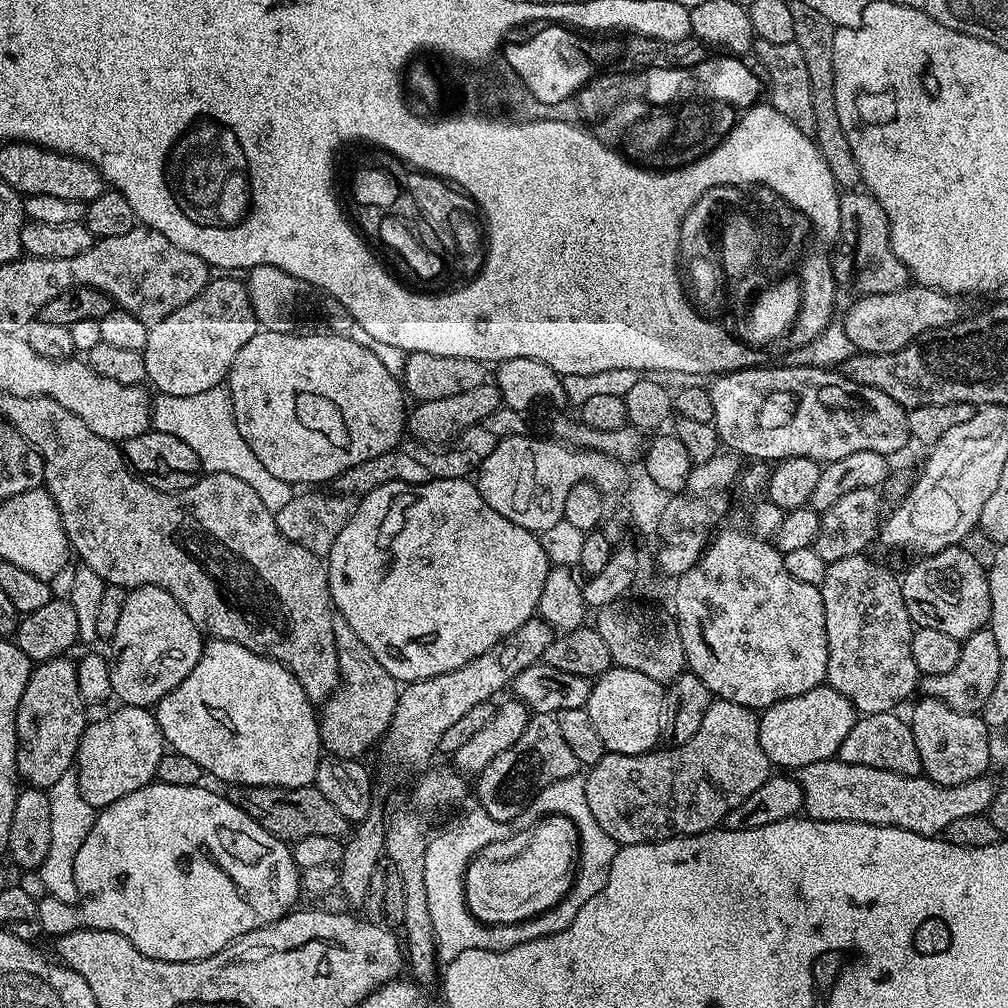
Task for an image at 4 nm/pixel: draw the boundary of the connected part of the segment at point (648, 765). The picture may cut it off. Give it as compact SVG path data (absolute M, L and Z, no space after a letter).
M713 702L702 718L702 726L698 726L698 730L685 744L672 744L667 746L668 748L660 746L653 751L643 752L637 756L605 751L604 757L596 764L591 765L584 776L586 803L590 806L590 814L594 814L594 822L598 822L598 826L602 826L604 833L620 846L657 844L659 840L672 840L675 836L701 836L704 832L719 829L723 825L724 819L730 814L730 810L734 810L734 806L741 804L745 798L750 798L750 794L754 794L754 790L758 790L758 786L762 786L762 782L766 782L768 777L773 775L774 765L766 758L766 750L762 750L762 742L758 738L759 725L760 717L753 709L727 702Z

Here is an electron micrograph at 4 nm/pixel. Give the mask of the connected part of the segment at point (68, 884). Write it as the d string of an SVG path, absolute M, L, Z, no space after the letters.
M74 766L66 770L62 777L54 782L54 786L47 789L47 794L50 802L50 849L46 860L38 869L38 876L47 891L45 893L51 899L59 901L60 904L74 906L79 903L77 884L74 882L74 860L96 821L96 810L82 796Z

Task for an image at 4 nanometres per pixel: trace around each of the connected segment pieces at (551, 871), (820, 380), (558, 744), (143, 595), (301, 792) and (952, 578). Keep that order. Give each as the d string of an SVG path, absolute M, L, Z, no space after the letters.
M543 816L540 820L531 821L521 832L516 832L510 838L506 838L502 842L494 842L488 844L473 860L468 863L468 873L464 876L464 901L468 904L470 914L478 922L483 924L517 924L523 920L534 918L538 914L542 914L546 910L550 910L555 904L559 904L560 899L572 889L572 881L576 875L576 870L580 862L580 835L574 826L574 822L570 822L570 818L565 816Z
M757 366L754 368L743 368L742 370L732 370L731 372L722 372L719 376L711 377L707 386L710 406L714 406L714 418L712 424L716 427L716 432L720 435L720 443L729 452L736 453L741 458L747 458L752 462L779 462L790 458L791 456L805 456L817 462L827 462L846 458L846 454L857 452L858 450L874 450L874 454L882 454L889 458L895 457L895 452L903 450L907 444L910 444L910 433L908 431L908 412L890 394L878 390L874 386L862 386L858 382L851 380L849 376L841 374L836 370L827 368L814 368L811 366L783 366L784 368L763 368Z
M537 712L529 715L526 730L522 730L522 738L518 738L510 750L502 750L502 754L498 754L498 758L494 758L490 766L480 772L474 784L474 796L480 799L479 807L490 814L490 818L513 820L525 815L536 793L554 782L577 775L581 768L569 744L562 739L555 715Z
M142 586L129 591L126 603L122 605L122 615L118 621L118 630L114 630L110 641L110 686L112 695L121 705L129 704L139 708L152 708L174 686L178 686L188 677L190 670L198 666L198 658L204 652L206 640L200 628L190 622L190 614L166 590L158 586Z
M242 786L229 787L226 795L233 804L237 804L250 818L258 821L270 834L285 842L295 842L302 838L310 838L310 834L326 834L337 838L343 837L344 831L349 831L350 821L322 794L315 786L307 788L271 788L270 786Z
M964 546L947 548L934 553L933 556L917 559L915 561L917 564L908 573L903 573L900 581L902 598L906 602L906 610L916 628L942 630L942 634L950 634L950 638L963 642L970 634L982 630L988 624L990 618L988 573L985 565L983 563L980 565L979 558L966 549L967 547Z

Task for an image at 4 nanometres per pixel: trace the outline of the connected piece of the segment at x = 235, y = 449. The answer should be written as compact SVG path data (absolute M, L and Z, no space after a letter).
M224 384L214 386L214 390L205 390L203 394L186 394L185 396L160 394L151 401L151 406L151 427L162 434L182 438L182 442L186 442L186 446L190 446L190 450L194 450L194 454L198 454L200 467L205 473L234 474L234 478L246 482L246 486L250 486L254 490L254 494L258 494L258 498L262 498L266 510L270 510L273 514L282 510L282 506L286 506L286 502L290 502L290 498L294 495L293 485L282 482L282 478L274 478L274 474L270 474L270 470L266 470L266 466L262 466L262 462L258 462L254 450L250 450L250 446L246 446L246 438L242 438L242 434L238 430L238 422L234 418L232 395L229 394Z

